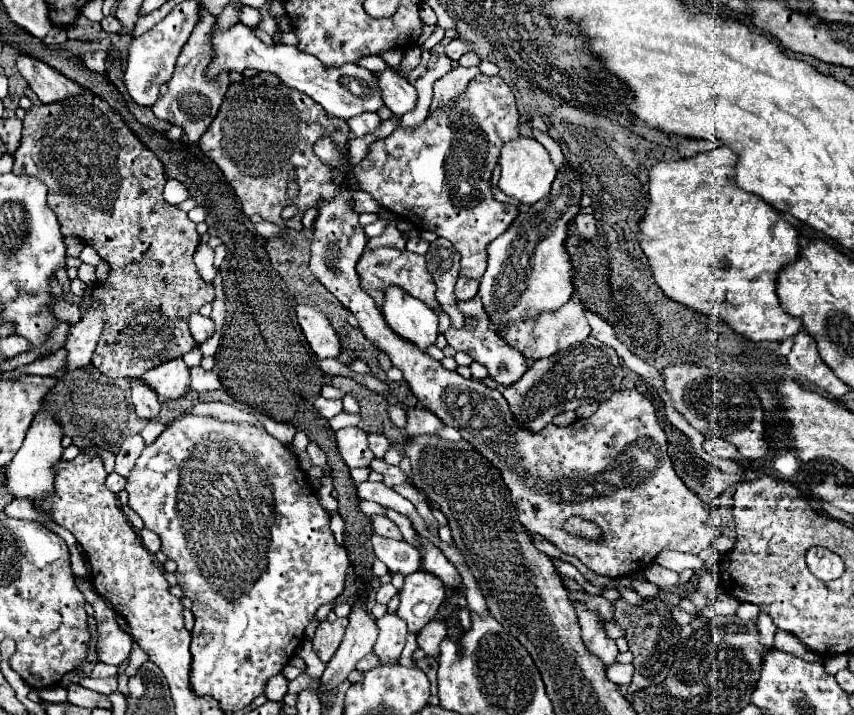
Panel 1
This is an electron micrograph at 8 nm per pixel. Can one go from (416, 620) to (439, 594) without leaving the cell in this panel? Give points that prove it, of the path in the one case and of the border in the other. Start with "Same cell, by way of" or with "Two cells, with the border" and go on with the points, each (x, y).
Same cell, by way of (417, 620), (427, 616)

